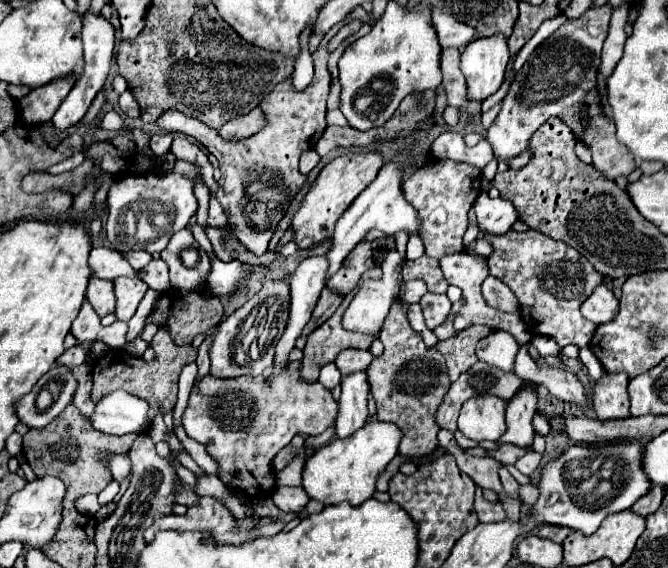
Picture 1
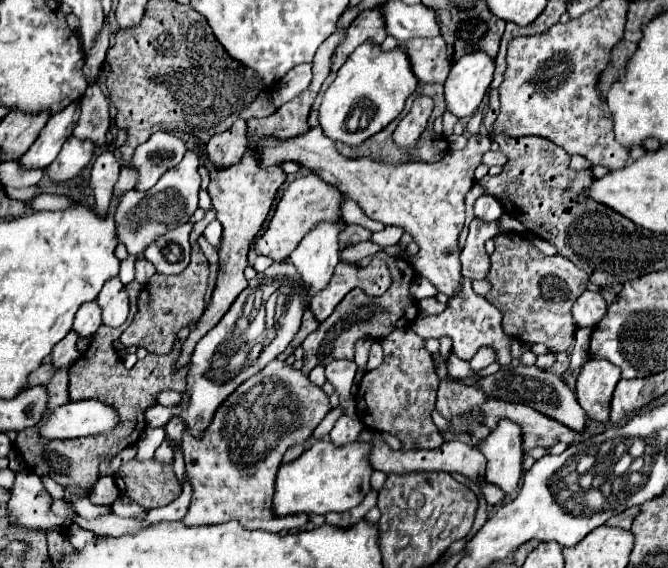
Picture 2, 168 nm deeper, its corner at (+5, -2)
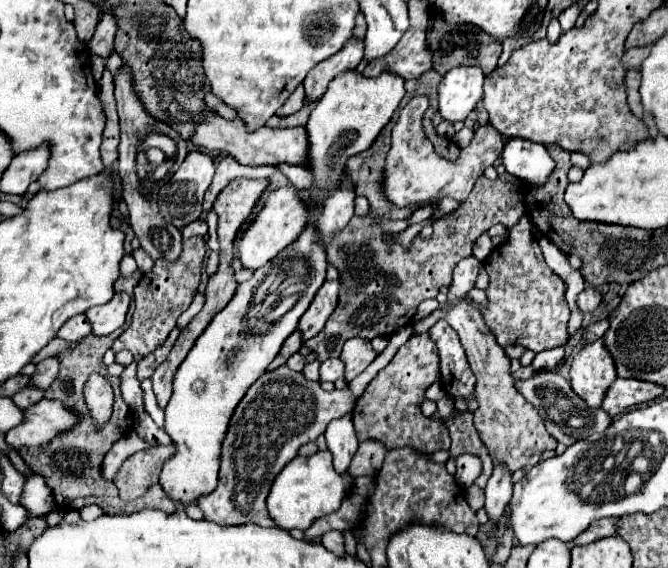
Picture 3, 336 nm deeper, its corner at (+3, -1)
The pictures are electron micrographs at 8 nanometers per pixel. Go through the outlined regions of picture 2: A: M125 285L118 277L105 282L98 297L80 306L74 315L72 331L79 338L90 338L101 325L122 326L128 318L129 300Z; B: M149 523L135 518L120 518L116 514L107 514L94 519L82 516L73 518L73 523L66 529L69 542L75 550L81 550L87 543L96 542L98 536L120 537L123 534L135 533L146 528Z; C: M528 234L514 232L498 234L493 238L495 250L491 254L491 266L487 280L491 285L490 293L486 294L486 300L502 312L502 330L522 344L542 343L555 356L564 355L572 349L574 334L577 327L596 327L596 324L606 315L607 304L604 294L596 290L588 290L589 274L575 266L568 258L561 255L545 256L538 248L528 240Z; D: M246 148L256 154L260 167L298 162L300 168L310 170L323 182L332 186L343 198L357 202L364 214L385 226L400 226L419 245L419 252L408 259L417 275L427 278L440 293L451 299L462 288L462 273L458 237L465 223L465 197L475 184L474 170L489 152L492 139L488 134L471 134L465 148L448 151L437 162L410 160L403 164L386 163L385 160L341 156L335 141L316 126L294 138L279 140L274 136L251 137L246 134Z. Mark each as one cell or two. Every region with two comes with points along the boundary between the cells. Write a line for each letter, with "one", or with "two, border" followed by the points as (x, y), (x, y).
A: two, border (96, 299), (96, 304), (101, 310), (101, 322), (103, 324)
B: two, border (72, 523), (76, 523), (98, 535)
C: two, border (587, 289), (573, 302), (571, 307), (572, 319), (577, 326)
D: one

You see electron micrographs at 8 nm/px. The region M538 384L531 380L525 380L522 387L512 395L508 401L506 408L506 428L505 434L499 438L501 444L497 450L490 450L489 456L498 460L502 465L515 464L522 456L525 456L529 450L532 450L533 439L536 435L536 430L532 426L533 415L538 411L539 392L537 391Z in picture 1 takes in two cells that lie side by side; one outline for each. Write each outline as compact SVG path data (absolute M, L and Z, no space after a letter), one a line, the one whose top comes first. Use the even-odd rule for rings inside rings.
M525 380L522 387L512 395L506 408L505 434L499 438L500 444L515 444L519 447L532 447L536 430L532 426L533 415L538 411L538 384Z
M502 443L497 450L490 450L489 456L498 460L502 465L515 464L522 456L525 456L532 447L519 447L515 444Z

